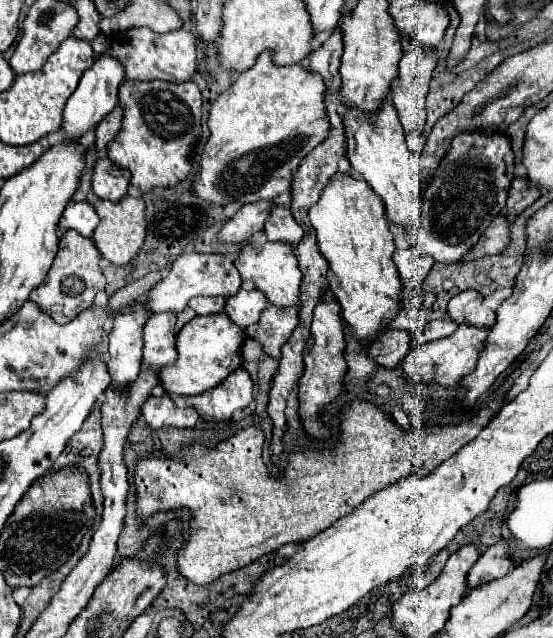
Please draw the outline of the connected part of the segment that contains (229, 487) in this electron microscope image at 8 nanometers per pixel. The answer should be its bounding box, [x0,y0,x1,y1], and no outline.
[135,401,501,585]

